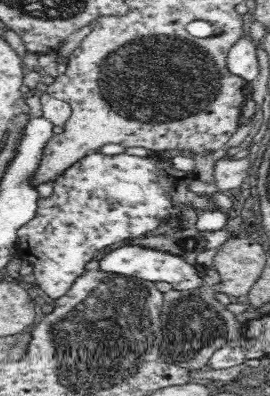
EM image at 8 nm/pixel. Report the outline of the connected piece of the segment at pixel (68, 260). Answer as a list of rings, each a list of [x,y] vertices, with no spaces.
[[[94,151],[79,159],[74,165],[64,170],[53,182],[53,193],[47,198],[38,199],[36,215],[18,231],[17,255],[23,261],[28,261],[36,278],[36,285],[55,301],[62,298],[72,288],[78,275],[85,274],[88,262],[105,247],[120,243],[126,239],[146,236],[155,229],[171,223],[182,226],[184,207],[192,207],[198,214],[202,209],[206,212],[218,209],[208,197],[197,194],[188,187],[197,179],[194,172],[184,172],[176,169],[168,159],[138,157],[121,153],[119,155],[105,155]]]

